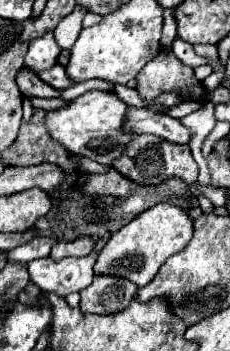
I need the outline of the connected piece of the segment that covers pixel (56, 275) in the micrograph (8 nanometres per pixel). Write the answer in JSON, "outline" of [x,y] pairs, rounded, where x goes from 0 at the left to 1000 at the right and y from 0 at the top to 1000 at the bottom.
{"outline":[[[413,729],[370,735],[274,735],[230,746],[222,735],[170,735],[126,746],[117,775],[143,809],[161,809],[187,832],[248,832],[257,843],[291,843],[309,832],[352,832],[378,821],[413,786],[404,775]]]}

